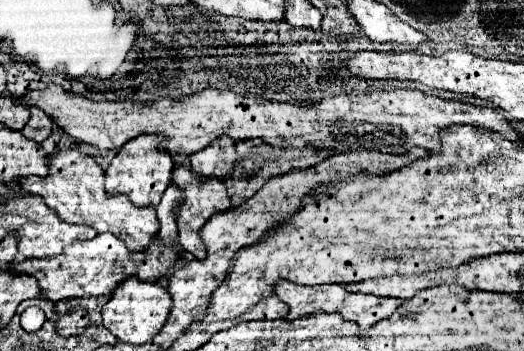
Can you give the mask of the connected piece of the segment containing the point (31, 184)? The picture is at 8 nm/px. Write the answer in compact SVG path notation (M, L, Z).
M63 149L47 157L49 175L45 177L25 177L19 185L27 193L43 195L47 207L57 211L57 215L67 223L91 225L99 233L113 233L127 243L131 251L143 251L151 239L159 233L159 221L153 207L135 207L127 195L109 195L103 187L103 169L79 149Z

